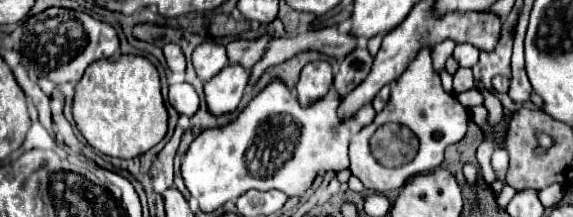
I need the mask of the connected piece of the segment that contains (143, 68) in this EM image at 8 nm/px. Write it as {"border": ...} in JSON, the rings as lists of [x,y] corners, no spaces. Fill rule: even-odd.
{"border":[[[113,56],[93,62],[75,88],[73,100],[75,124],[85,140],[101,154],[115,158],[135,158],[159,144],[167,134],[167,108],[161,96],[161,80],[157,68],[143,56]]]}

